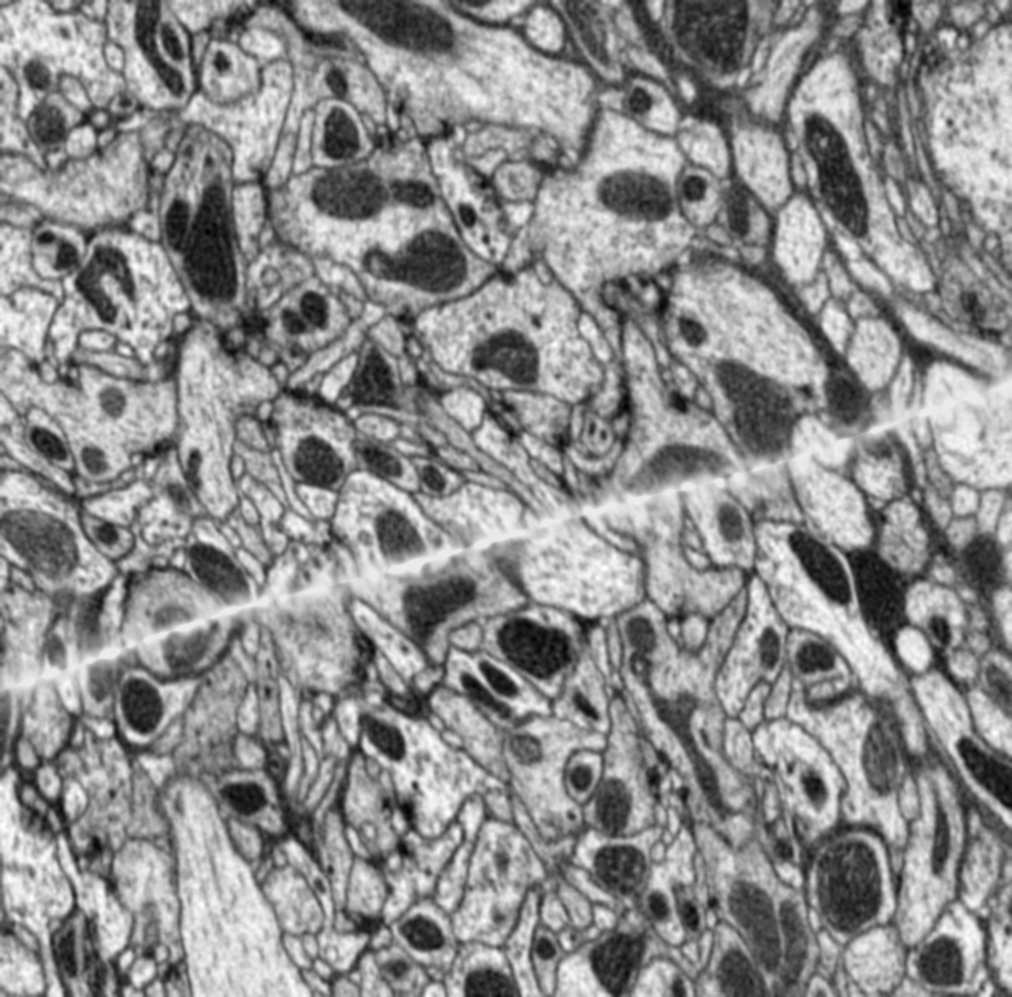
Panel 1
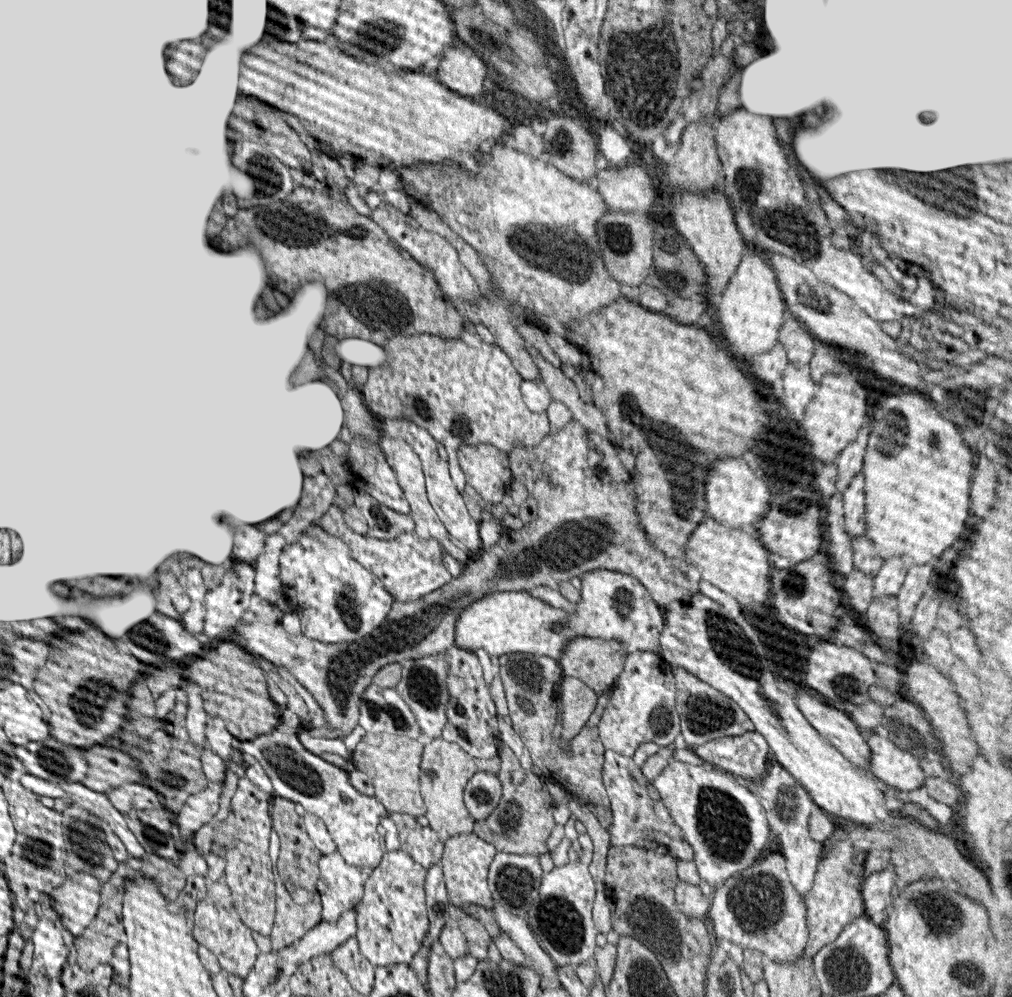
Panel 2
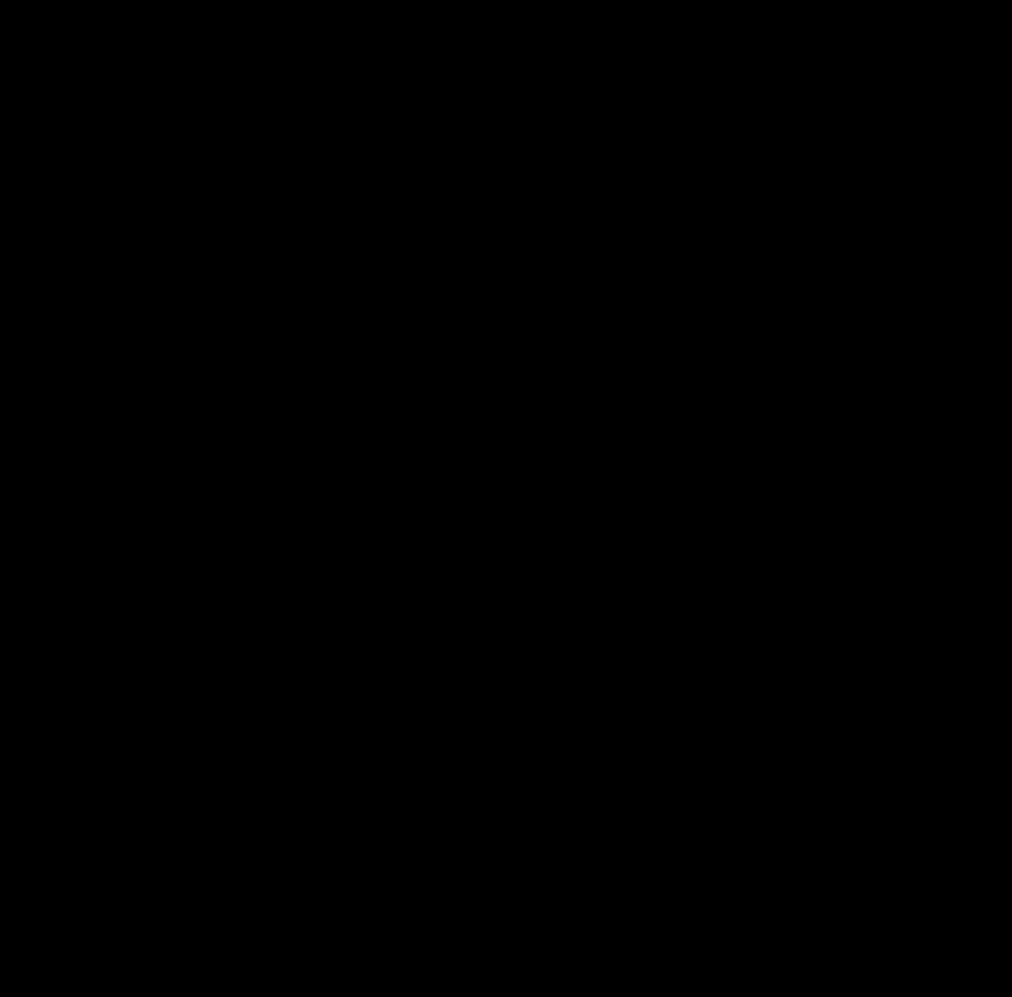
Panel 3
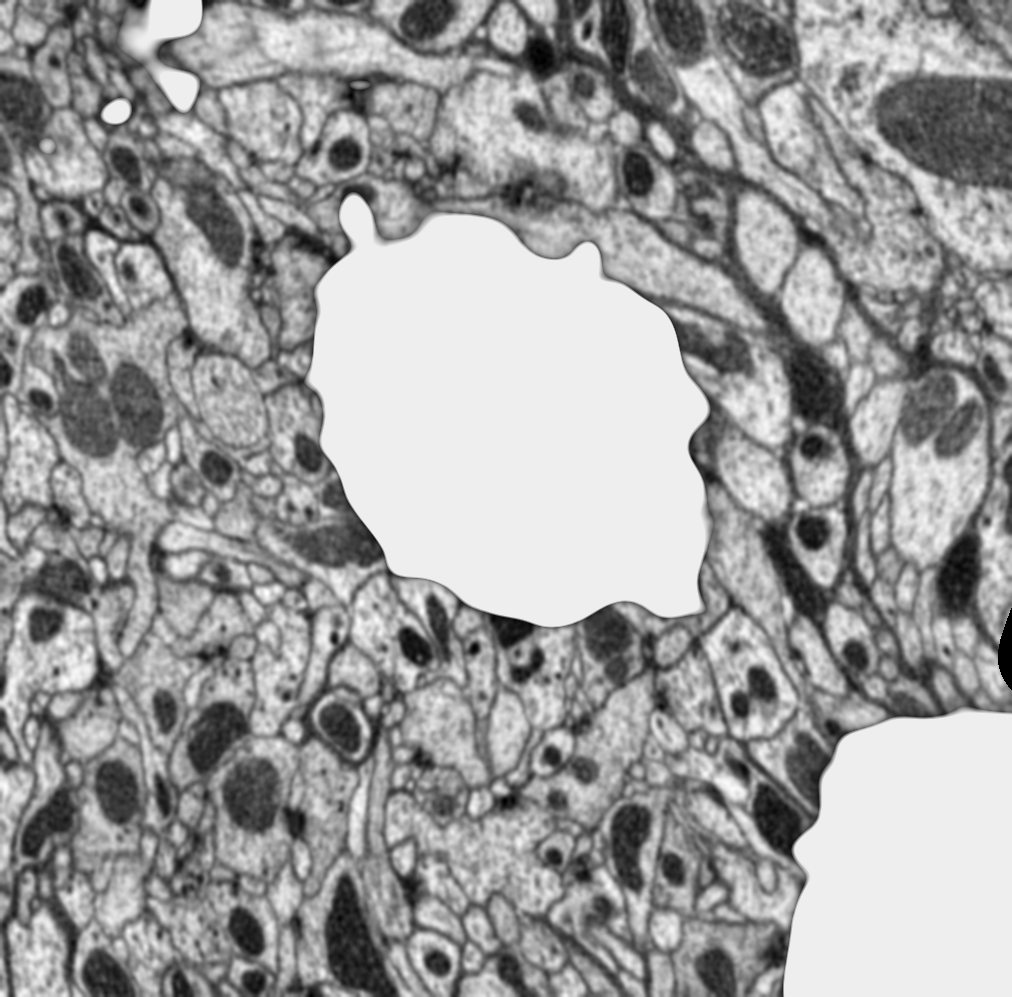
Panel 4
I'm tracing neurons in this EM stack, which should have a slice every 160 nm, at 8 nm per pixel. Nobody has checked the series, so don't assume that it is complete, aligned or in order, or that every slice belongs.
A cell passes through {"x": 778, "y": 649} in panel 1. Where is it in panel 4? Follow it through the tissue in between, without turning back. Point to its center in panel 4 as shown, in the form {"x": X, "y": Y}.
{"x": 690, "y": 692}

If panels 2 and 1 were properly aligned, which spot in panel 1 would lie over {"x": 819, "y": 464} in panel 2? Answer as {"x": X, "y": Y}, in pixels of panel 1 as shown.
{"x": 863, "y": 416}

